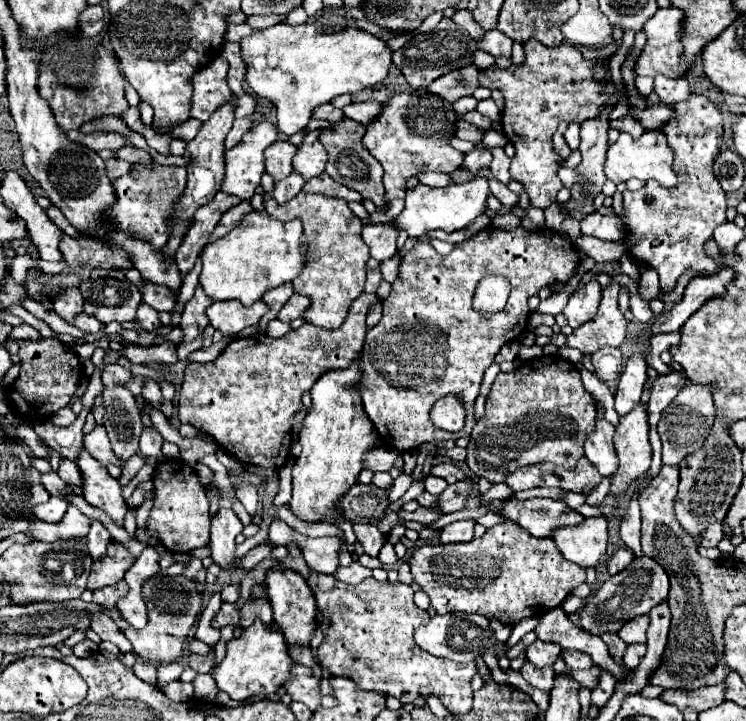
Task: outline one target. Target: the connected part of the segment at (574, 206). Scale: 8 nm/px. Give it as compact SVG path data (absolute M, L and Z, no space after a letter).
M610 103L608 107L602 107L600 109L600 115L596 119L586 119L580 127L580 137L582 137L582 143L580 143L580 153L582 153L582 163L576 167L576 171L582 175L582 179L578 181L578 185L572 187L572 201L564 203L568 207L568 213L574 217L574 219L584 219L584 215L590 215L594 213L594 197L602 191L602 185L606 181L606 175L604 175L604 159L606 159L606 151L608 151L608 129L610 129L610 113L614 111L614 105Z

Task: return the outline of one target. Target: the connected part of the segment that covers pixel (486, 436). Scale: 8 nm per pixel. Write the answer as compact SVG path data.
M542 355L524 361L512 373L498 375L486 401L486 413L474 425L474 431L470 435L466 463L478 477L484 477L492 483L502 483L510 473L532 463L552 463L556 467L572 471L578 459L584 455L584 443L592 433L592 427L596 427L596 403L592 395L582 387L576 365L558 355L552 357Z

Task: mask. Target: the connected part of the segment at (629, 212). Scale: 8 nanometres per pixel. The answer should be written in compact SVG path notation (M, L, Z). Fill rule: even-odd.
M690 95L684 103L672 103L672 109L674 119L664 123L662 131L674 151L678 185L664 189L656 181L646 181L638 191L624 191L626 253L642 267L652 267L660 275L664 291L674 291L686 271L716 273L722 267L706 253L704 245L712 239L712 231L726 223L726 193L712 173L712 163L722 145L722 113L704 95Z

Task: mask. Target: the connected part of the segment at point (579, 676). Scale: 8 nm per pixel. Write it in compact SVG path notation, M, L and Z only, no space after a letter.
M596 665L588 671L572 671L572 679L576 679L580 685L584 685L588 689L592 689L596 685L596 681L598 681L596 675L600 675L600 669Z

